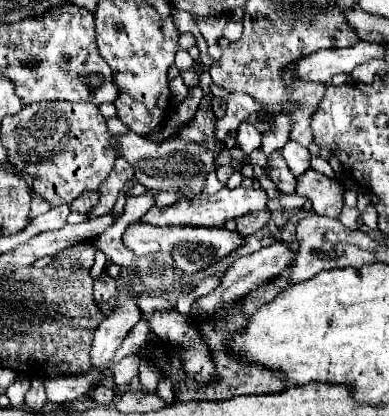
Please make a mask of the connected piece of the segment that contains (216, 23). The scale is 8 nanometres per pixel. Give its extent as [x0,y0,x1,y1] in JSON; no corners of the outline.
[195,16,225,56]

